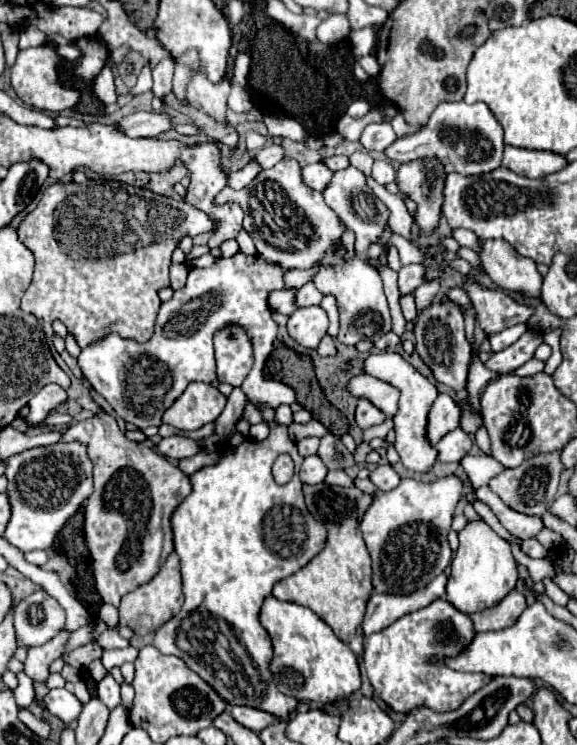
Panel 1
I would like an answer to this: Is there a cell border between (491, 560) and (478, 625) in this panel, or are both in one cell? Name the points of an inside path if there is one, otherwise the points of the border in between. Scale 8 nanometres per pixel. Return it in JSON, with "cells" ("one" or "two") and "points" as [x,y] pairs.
{"cells":"two","points":[[469,615],[500,603],[513,588],[516,588]]}

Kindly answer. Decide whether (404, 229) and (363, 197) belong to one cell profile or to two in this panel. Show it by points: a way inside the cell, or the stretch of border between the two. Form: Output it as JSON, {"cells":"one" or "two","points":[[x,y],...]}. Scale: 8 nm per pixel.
{"cells":"two","points":[[367,177],[367,184],[371,187],[373,194],[380,198],[389,209],[388,223]]}

